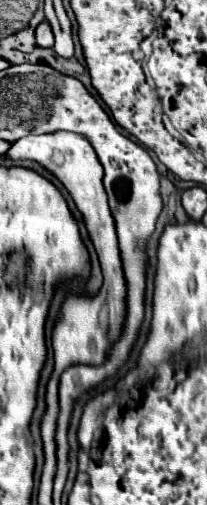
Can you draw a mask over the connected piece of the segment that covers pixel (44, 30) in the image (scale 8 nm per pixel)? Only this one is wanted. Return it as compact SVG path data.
M42 22L36 28L36 44L40 48L52 48L52 44L54 44L54 34L52 34L52 30L50 30L50 26L46 22Z

